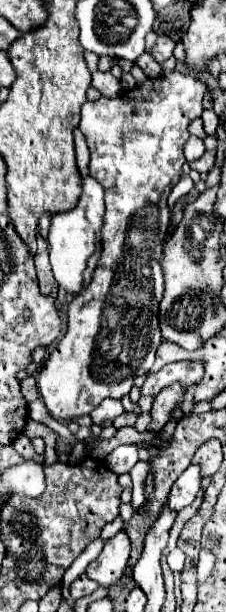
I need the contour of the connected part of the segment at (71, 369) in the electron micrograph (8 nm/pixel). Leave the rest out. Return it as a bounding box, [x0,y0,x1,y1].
[38,71,206,421]

